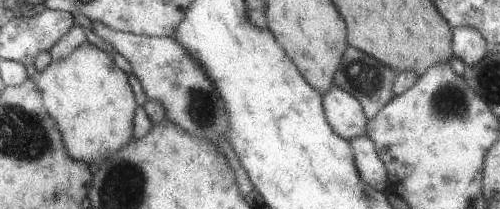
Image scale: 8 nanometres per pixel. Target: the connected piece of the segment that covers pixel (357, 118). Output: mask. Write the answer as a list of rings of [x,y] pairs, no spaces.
[[[333,85],[321,96],[321,102],[324,117],[336,135],[346,141],[365,135],[367,117],[358,101],[349,93]]]

